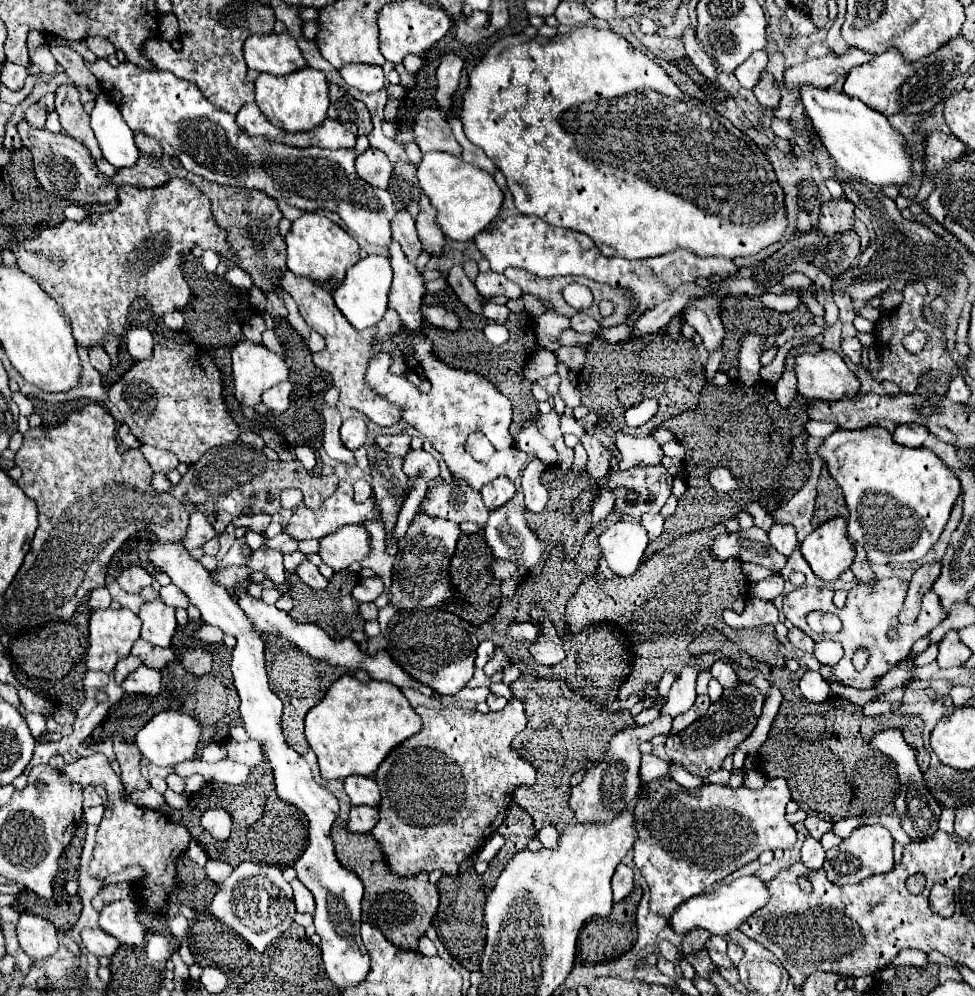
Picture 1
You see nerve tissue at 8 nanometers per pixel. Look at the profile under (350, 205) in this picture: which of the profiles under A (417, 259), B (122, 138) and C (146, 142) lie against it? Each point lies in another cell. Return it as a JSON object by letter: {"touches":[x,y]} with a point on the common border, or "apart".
{"A":{"touches":[390,226]},"B":{"touches":[119,111]},"C":{"touches":[153,137]}}

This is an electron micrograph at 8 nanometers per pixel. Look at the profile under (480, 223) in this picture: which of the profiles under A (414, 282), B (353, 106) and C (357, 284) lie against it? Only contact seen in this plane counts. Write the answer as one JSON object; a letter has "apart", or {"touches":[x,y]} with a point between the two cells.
{"A":"apart","B":"apart","C":"apart"}

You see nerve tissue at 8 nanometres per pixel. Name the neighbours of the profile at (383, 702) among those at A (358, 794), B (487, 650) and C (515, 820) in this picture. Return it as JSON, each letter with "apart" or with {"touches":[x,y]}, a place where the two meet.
{"A":{"touches":[358,775]},"B":"apart","C":"apart"}

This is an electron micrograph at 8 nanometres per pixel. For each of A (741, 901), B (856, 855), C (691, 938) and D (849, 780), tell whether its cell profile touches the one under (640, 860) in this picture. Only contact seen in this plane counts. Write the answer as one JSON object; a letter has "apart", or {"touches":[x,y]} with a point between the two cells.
{"A":{"touches":[691,898]},"B":"apart","C":"apart","D":{"touches":[786,784]}}

